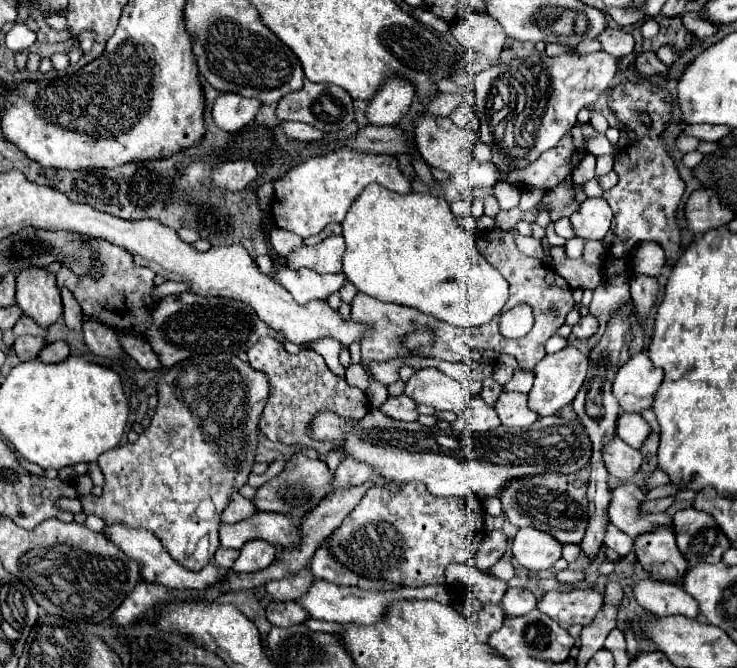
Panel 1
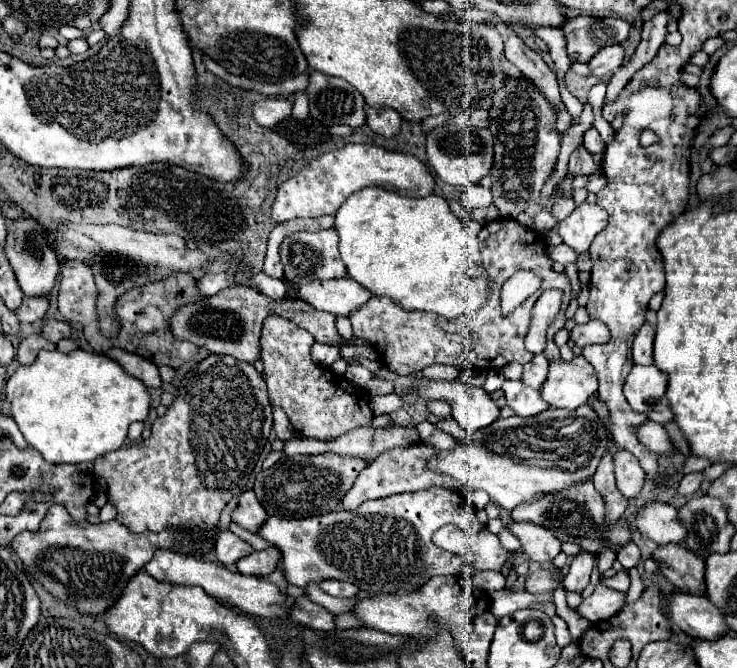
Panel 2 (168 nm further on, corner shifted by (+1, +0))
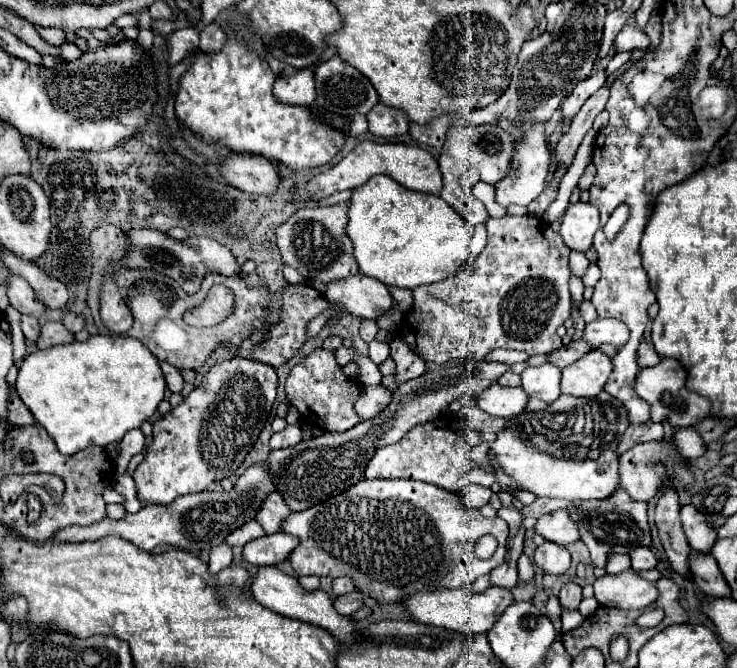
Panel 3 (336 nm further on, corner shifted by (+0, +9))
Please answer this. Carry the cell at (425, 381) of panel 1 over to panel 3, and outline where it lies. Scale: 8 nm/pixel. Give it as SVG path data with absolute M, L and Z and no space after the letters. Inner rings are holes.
M492 383L488 389L480 391L476 397L478 409L486 411L494 417L516 417L524 411L528 395L524 395L522 387L502 387Z

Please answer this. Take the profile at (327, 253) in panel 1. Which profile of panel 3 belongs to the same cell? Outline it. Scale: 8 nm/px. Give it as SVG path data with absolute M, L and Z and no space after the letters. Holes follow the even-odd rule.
M348 203L332 207L310 207L296 211L286 223L276 229L276 243L286 265L294 267L310 283L344 279L358 273L358 265L352 255L352 243L344 235Z

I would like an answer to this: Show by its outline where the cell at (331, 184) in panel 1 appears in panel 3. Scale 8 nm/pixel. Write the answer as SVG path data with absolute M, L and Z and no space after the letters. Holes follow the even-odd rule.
M362 141L356 145L356 149L352 149L344 159L340 159L336 165L332 165L330 169L314 175L304 191L312 197L312 199L324 199L336 191L346 191L346 189L356 189L362 183L366 183L370 177L374 175L388 175L392 179L396 179L400 185L414 189L414 191L422 191L422 193L438 193L442 187L442 175L438 169L438 161L422 147L416 145L404 145L404 143L374 143L374 141Z

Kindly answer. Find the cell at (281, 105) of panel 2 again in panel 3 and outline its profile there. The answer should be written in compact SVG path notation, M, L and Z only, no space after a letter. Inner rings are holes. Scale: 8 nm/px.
M302 69L294 77L278 77L274 83L274 97L284 105L312 105L316 97L312 69Z

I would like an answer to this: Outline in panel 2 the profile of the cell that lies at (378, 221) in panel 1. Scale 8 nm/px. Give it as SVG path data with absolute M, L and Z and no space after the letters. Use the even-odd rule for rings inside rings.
M377 186L349 196L335 214L339 252L347 274L375 296L387 296L407 310L459 318L479 310L487 300L477 236L449 210L441 196L407 198Z

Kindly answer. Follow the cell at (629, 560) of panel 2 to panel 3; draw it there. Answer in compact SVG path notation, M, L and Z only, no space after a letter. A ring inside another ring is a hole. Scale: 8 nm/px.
M636 547L630 551L630 559L632 559L632 569L652 569L656 567L656 557L648 547Z

